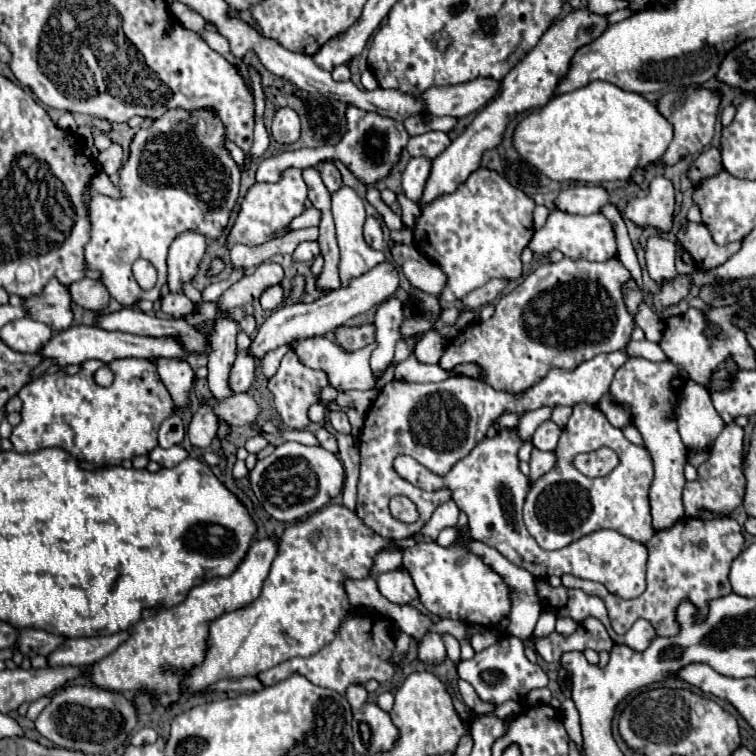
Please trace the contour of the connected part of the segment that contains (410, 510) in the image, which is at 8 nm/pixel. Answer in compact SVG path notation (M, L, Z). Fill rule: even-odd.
M392 497L390 513L392 513L392 517L396 517L402 523L414 523L420 519L416 505L412 505L412 501L408 501L408 497Z

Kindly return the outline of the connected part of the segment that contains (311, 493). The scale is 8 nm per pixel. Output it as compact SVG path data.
M296 441L282 443L272 455L260 459L250 471L250 483L260 505L278 521L296 523L322 509L342 491L344 467L334 453L322 447L308 447Z

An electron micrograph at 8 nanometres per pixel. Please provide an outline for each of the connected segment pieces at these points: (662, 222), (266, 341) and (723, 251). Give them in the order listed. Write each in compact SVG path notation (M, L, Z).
M654 177L648 195L632 199L622 209L622 219L630 219L640 229L652 227L660 235L666 235L674 227L674 211L676 197L672 181L668 181L666 177Z
M380 263L374 269L370 269L368 273L364 273L362 277L354 279L350 283L350 287L340 287L338 291L330 291L328 295L316 299L314 303L296 303L290 307L280 307L276 309L258 329L256 339L250 345L250 355L262 359L268 351L284 345L284 343L294 343L298 339L308 339L308 337L316 337L316 335L326 335L328 331L348 323L352 317L366 313L368 309L384 303L386 299L390 299L400 287L400 275L398 275L398 267L392 263Z
M688 223L684 233L678 231L678 239L690 251L690 255L696 261L696 267L700 267L700 269L716 267L740 249L740 241L734 241L728 245L716 245L712 241L708 227L702 223Z

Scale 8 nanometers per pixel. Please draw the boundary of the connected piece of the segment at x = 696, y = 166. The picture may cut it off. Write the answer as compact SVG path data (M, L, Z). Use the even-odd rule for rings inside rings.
M708 149L704 151L690 167L688 175L694 183L700 183L702 179L706 179L708 175L714 175L722 169L722 163L720 163L720 151L718 149Z

